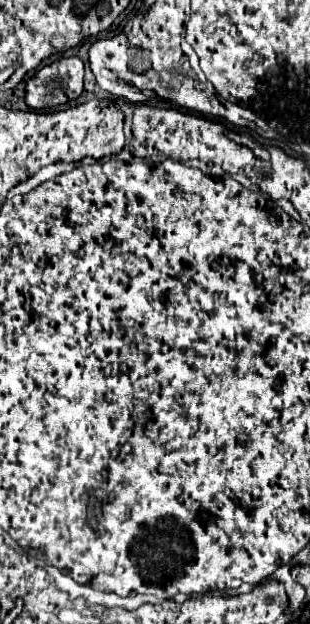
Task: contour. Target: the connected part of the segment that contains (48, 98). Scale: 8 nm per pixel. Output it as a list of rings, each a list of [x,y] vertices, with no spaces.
[[[79,56],[59,58],[39,72],[35,72],[25,84],[25,102],[33,110],[47,110],[67,104],[83,94],[85,66]]]

